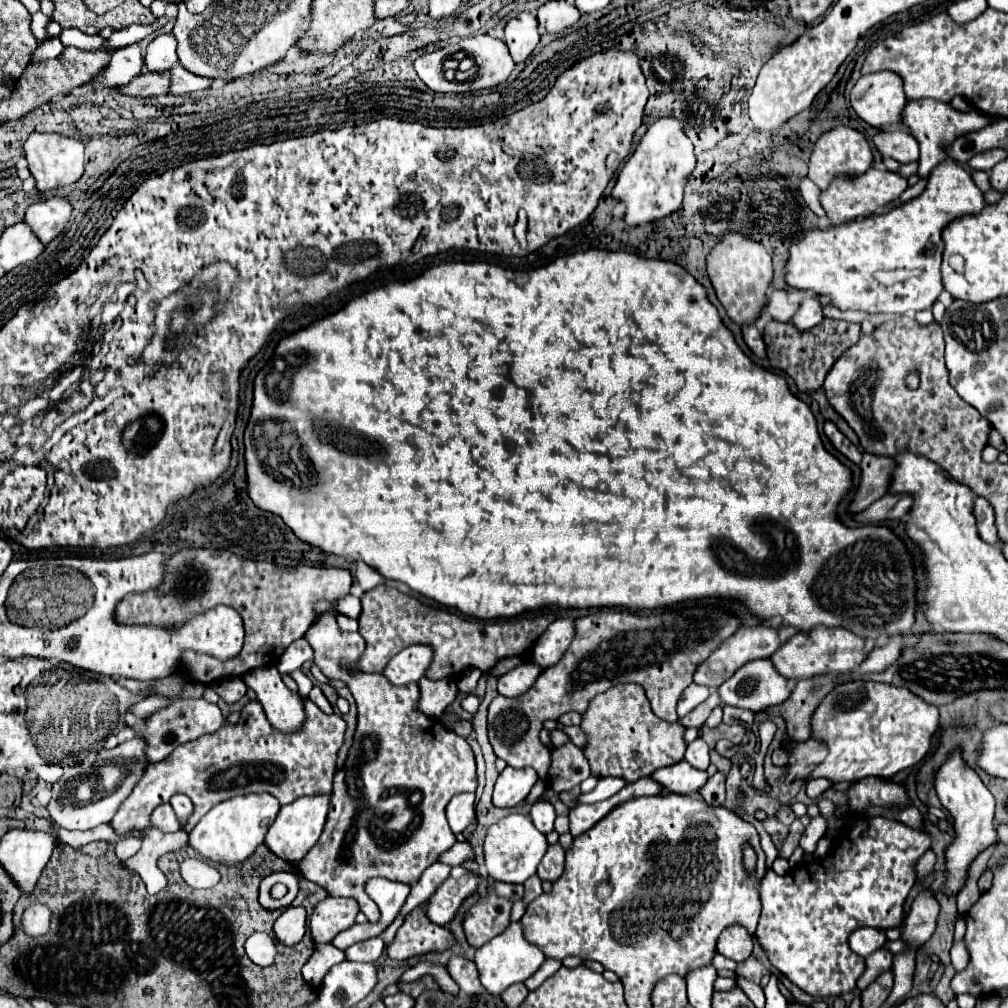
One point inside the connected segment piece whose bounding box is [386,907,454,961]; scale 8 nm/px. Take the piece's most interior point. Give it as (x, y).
(417, 936)

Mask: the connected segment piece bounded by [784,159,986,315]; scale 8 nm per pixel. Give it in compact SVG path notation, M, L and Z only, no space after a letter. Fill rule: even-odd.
M950 159L936 165L930 171L926 191L908 201L908 207L896 207L888 213L848 221L840 225L832 225L828 229L808 229L798 241L790 243L788 247L788 263L784 267L786 275L784 281L792 289L814 291L816 295L830 297L830 303L840 311L846 309L860 309L866 313L890 313L890 315L912 315L922 309L930 309L938 295L942 293L942 275L940 275L940 261L942 261L942 229L962 215L974 215L984 207L982 191L974 185L972 177L966 175L966 169ZM904 269L910 271L912 277L904 281L896 281L892 285L882 285L874 279L878 271L896 271Z

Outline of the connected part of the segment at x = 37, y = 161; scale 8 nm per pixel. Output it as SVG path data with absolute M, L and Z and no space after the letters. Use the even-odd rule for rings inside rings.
M30 133L24 143L24 157L28 161L28 169L36 179L36 187L40 193L64 185L76 183L84 173L84 145L82 141L58 135L58 133Z

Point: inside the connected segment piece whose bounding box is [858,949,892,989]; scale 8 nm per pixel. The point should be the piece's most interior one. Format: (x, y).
(879, 961)

